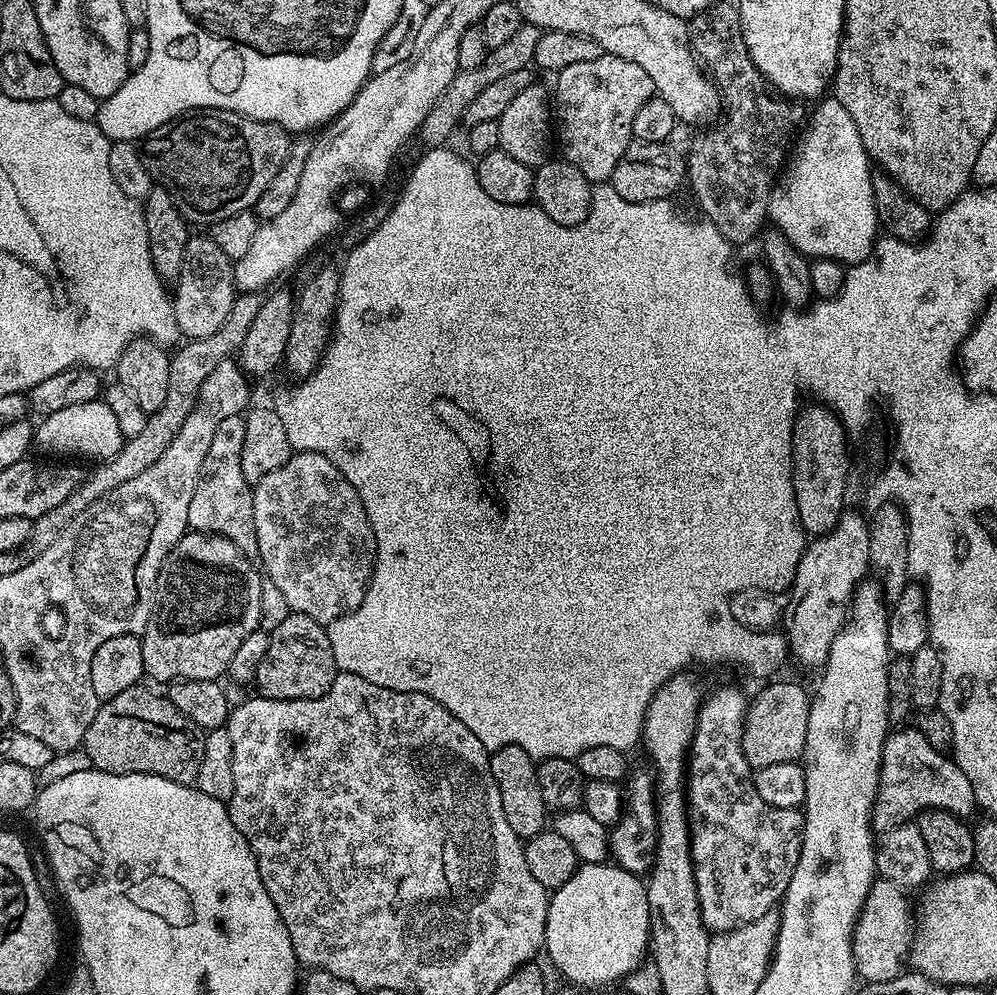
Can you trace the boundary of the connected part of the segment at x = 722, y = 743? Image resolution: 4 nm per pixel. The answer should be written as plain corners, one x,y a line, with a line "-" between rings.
720,688
712,697
705,699
700,706
700,717
696,723
695,736
689,748
689,762
686,766
688,779
686,788
691,807
700,814
700,828
693,835
692,842
692,863
696,865
696,889
698,890
698,902
700,903
700,913
704,918
704,924
709,933
719,934
721,932
732,932
744,924
754,922
758,918
769,915
773,911
772,907
779,905
784,899
784,892
790,886
790,878
798,866
798,858
802,850
804,841
804,813
794,808
780,808
770,806
763,801
756,786
755,773
752,765
745,756
742,748
742,734
744,733
745,714
747,712
748,698
736,688

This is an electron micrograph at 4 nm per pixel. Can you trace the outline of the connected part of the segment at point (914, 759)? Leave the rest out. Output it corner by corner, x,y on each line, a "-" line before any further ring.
904,726
893,731
884,743
880,785
872,808
872,831
879,834
915,821
921,812
929,808
946,810
961,818
971,817
971,812
978,808
974,786
970,786
970,778
962,774
951,755
934,750
934,746
930,746
915,727

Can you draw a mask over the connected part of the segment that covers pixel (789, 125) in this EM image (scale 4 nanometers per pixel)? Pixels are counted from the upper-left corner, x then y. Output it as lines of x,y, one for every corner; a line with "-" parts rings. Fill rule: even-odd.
717,2
713,8
707,8
705,12
691,17
687,25
688,44
720,92
722,119
707,130
697,131
700,133
693,138
692,153
687,153
686,156
686,184
687,187
692,187
696,204
704,211
701,213
711,220
722,238
726,238
734,246
748,244
752,239
753,243
765,227
772,185
776,183
778,173
785,167
790,145
798,132
796,123
800,120
800,112
791,99
781,96
765,80
758,66
754,66
749,58
746,42
742,38
740,10
735,3

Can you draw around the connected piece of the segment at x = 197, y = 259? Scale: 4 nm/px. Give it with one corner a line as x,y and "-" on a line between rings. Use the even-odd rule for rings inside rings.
189,235
186,254
182,254
182,266
171,297
172,314
176,317
179,335
188,340
197,340
214,334
214,330
226,322
226,314
230,314
230,306
236,301
237,295
234,264
222,246
218,246
211,235

